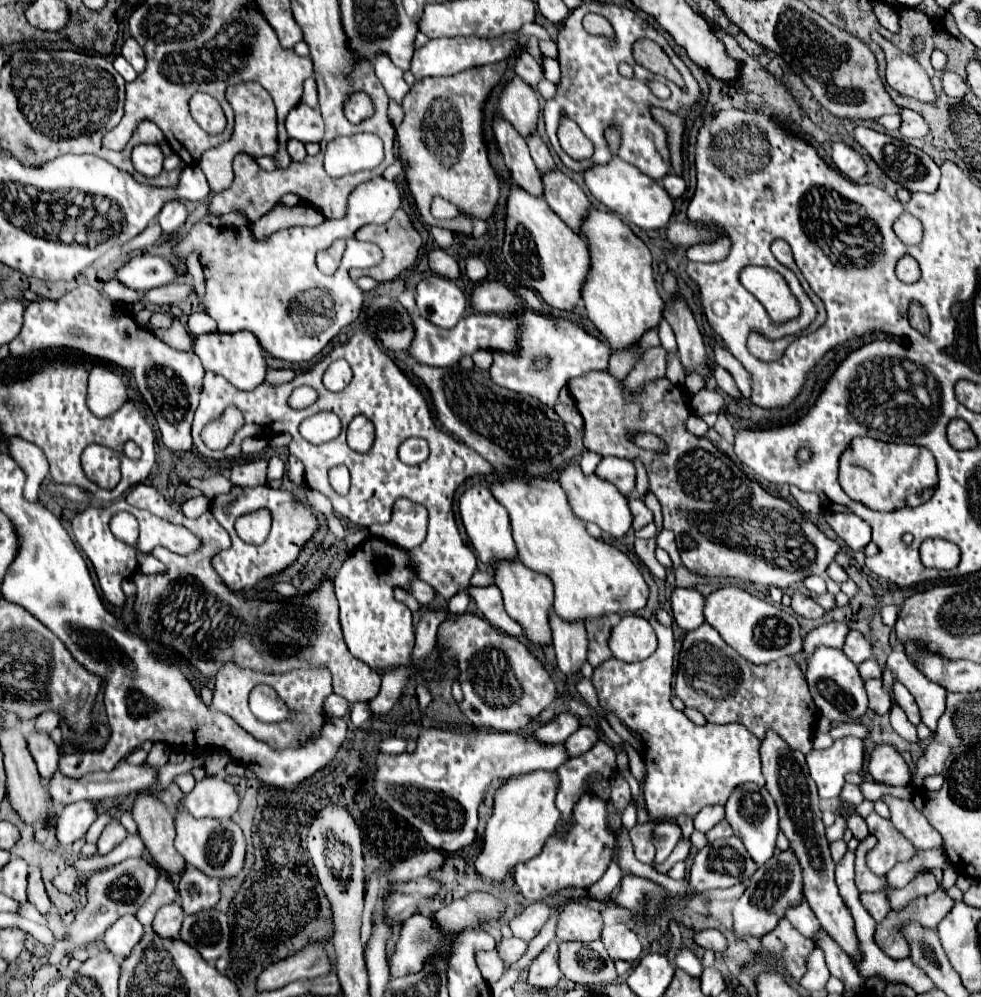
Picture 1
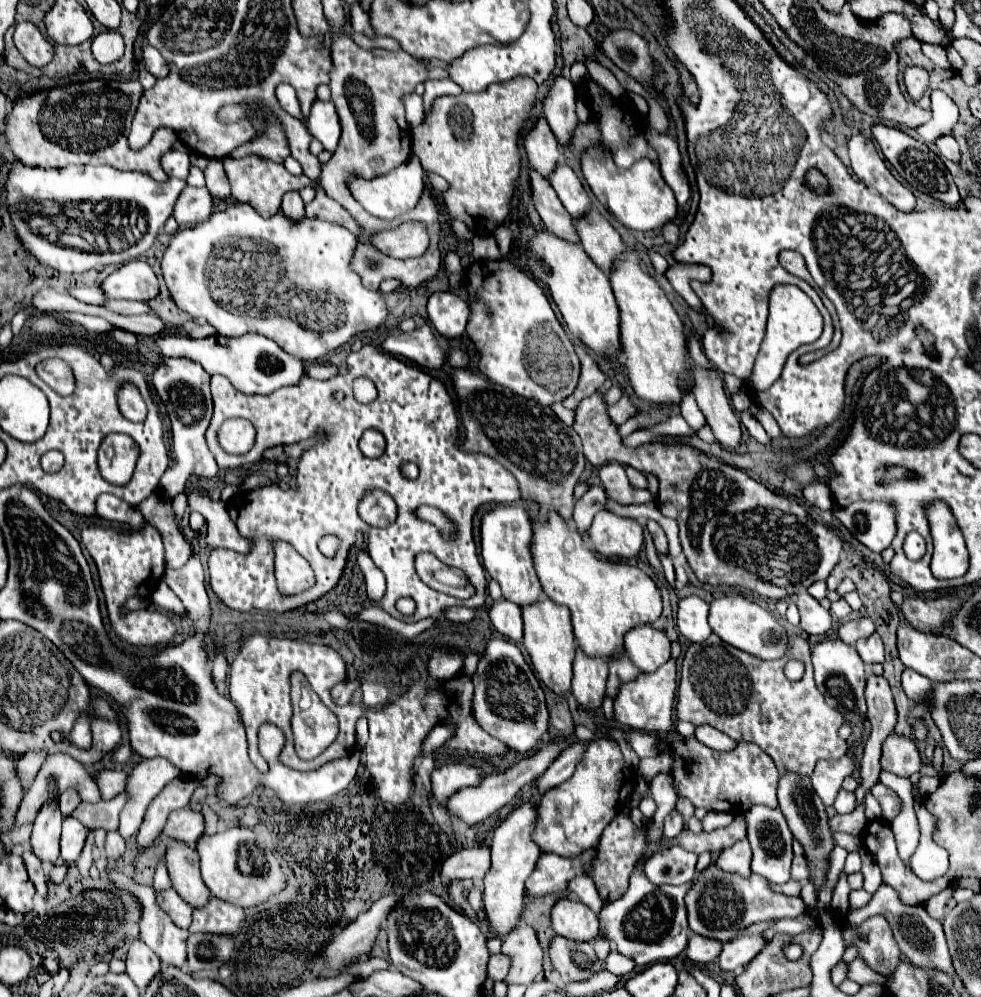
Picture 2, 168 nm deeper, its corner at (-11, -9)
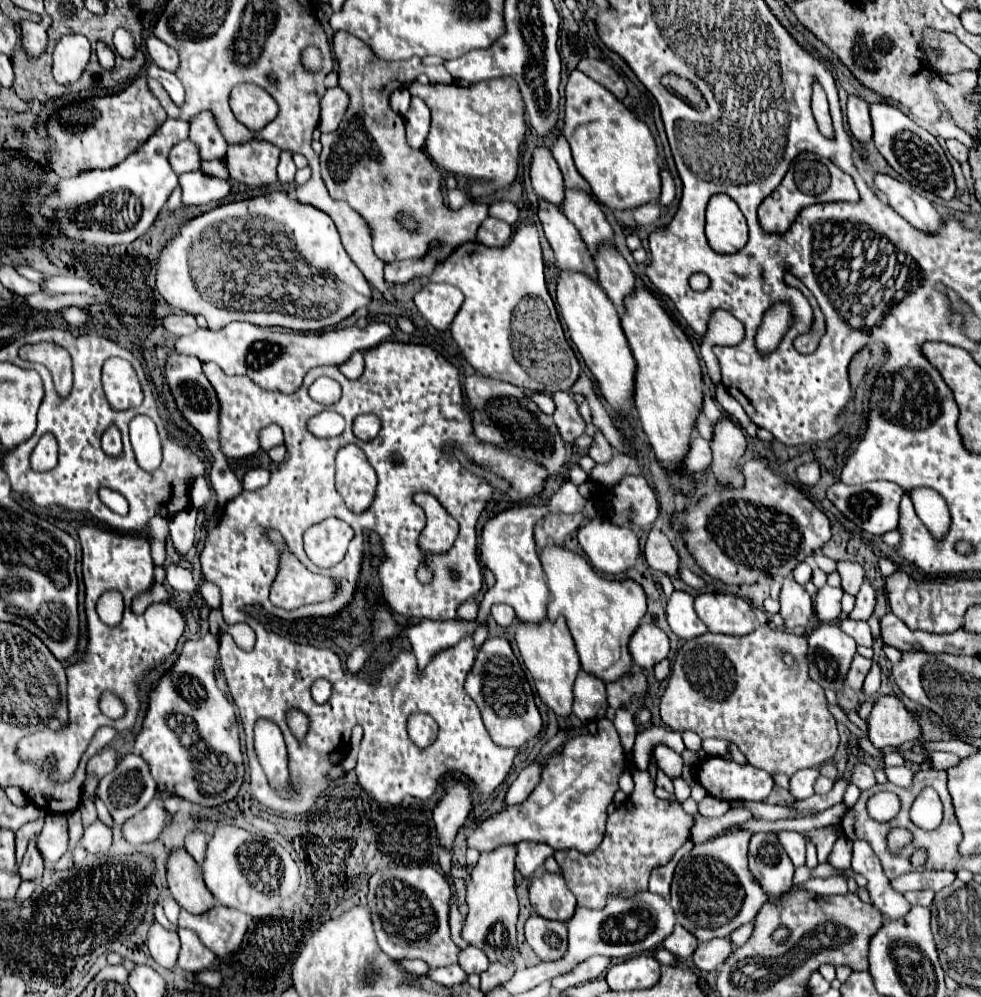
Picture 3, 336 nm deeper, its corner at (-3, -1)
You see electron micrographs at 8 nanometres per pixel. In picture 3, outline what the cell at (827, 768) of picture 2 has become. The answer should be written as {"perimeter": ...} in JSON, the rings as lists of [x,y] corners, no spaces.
{"perimeter":[[[802,769],[790,777],[790,795],[794,799],[808,799],[814,795],[814,781],[818,777],[818,769]]]}

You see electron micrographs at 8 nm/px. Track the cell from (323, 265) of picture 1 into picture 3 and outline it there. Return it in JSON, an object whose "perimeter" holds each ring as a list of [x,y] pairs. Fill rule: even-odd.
{"perimeter":[[[338,31],[334,37],[334,53],[336,61],[340,65],[338,77],[340,77],[340,87],[350,95],[350,107],[338,125],[336,131],[324,133],[322,135],[322,155],[320,155],[320,167],[322,167],[322,179],[326,183],[326,189],[330,191],[332,199],[346,201],[358,215],[364,215],[364,221],[372,227],[372,245],[374,253],[384,261],[402,261],[402,259],[414,259],[414,257],[424,257],[430,249],[430,241],[446,241],[452,247],[458,247],[462,243],[474,241],[478,227],[482,221],[488,217],[488,203],[482,201],[469,201],[458,211],[452,211],[444,203],[442,195],[442,173],[434,165],[434,161],[426,155],[422,149],[412,149],[406,141],[406,131],[404,131],[404,119],[394,113],[388,105],[390,93],[402,85],[412,83],[420,73],[426,73],[430,83],[452,83],[454,79],[450,73],[444,69],[444,65],[434,65],[434,67],[424,67],[418,57],[412,57],[404,61],[404,69],[400,63],[388,63],[370,51],[368,45],[362,45],[360,39],[354,35]],[[400,213],[410,213],[410,217],[418,223],[416,231],[408,231],[398,215]]]}

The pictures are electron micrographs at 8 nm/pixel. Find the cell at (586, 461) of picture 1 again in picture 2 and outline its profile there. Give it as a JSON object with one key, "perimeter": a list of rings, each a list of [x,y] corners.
{"perimeter":[[[590,485],[590,489],[582,495],[582,499],[576,501],[574,505],[574,515],[572,521],[576,525],[576,529],[584,535],[586,541],[590,541],[588,537],[588,529],[592,523],[592,517],[606,505],[606,493],[600,485]]]}

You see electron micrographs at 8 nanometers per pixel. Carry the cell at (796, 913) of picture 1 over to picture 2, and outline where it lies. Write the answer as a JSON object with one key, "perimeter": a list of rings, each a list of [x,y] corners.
{"perimeter":[[[716,865],[706,867],[698,879],[694,881],[692,889],[686,895],[686,907],[688,907],[688,923],[690,929],[698,935],[728,941],[730,937],[736,937],[744,933],[748,925],[760,923],[760,921],[772,921],[772,919],[796,919],[806,915],[808,907],[800,897],[788,897],[780,893],[772,893],[768,889],[768,881],[754,875],[750,879],[744,879],[740,875],[730,875],[718,869]]]}

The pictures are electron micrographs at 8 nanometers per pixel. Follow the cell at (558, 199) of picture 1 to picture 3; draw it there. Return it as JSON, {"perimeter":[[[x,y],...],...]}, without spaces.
{"perimeter":[[[604,245],[600,253],[594,257],[598,267],[598,283],[610,301],[616,305],[618,313],[624,313],[624,299],[634,293],[634,275],[624,261],[624,257],[616,251],[616,247]]]}

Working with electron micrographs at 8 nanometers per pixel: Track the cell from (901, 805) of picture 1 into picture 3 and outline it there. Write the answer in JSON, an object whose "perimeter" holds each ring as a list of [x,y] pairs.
{"perimeter":[[[856,763],[852,769],[852,775],[850,775],[850,783],[854,783],[860,789],[870,789],[876,783],[874,771],[864,763]]]}

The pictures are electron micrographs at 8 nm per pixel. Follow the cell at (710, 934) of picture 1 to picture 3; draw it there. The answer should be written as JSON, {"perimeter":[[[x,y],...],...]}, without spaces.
{"perimeter":[[[674,925],[674,931],[670,933],[670,937],[666,937],[666,941],[662,941],[662,945],[676,957],[688,961],[698,945],[696,937],[692,933],[686,933],[686,929],[682,929],[680,925]]]}

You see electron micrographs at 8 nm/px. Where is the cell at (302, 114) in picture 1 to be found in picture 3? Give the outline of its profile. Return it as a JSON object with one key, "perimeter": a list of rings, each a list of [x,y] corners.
{"perimeter":[[[342,87],[326,89],[326,95],[322,97],[322,111],[320,111],[320,125],[318,125],[318,129],[322,133],[334,131],[338,127],[338,123],[342,121],[348,103],[350,103],[350,99],[342,91]]]}

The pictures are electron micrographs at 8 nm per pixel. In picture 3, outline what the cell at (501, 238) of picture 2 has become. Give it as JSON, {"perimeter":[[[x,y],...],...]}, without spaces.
{"perimeter":[[[496,201],[490,203],[490,215],[508,223],[514,223],[518,219],[518,207],[510,201]]]}

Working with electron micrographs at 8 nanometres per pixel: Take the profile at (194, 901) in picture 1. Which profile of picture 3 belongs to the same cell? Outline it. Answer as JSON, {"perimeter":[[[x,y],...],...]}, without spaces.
{"perimeter":[[[216,905],[204,915],[192,915],[188,911],[180,913],[178,927],[192,929],[200,941],[216,953],[216,957],[226,957],[242,945],[250,919],[236,911],[222,905]]]}

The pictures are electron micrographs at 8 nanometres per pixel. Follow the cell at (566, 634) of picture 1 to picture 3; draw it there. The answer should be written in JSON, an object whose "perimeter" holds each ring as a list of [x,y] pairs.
{"perimeter":[[[580,671],[574,685],[574,715],[580,721],[596,721],[606,715],[606,709],[606,685],[600,679]]]}

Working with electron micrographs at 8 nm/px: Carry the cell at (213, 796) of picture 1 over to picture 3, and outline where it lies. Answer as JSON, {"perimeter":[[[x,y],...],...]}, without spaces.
{"perimeter":[[[154,799],[150,805],[146,805],[146,809],[142,809],[142,813],[136,813],[134,817],[130,817],[130,821],[122,823],[120,829],[122,837],[130,845],[142,845],[158,839],[158,835],[164,829],[164,823],[166,823],[166,809],[160,799]]]}

